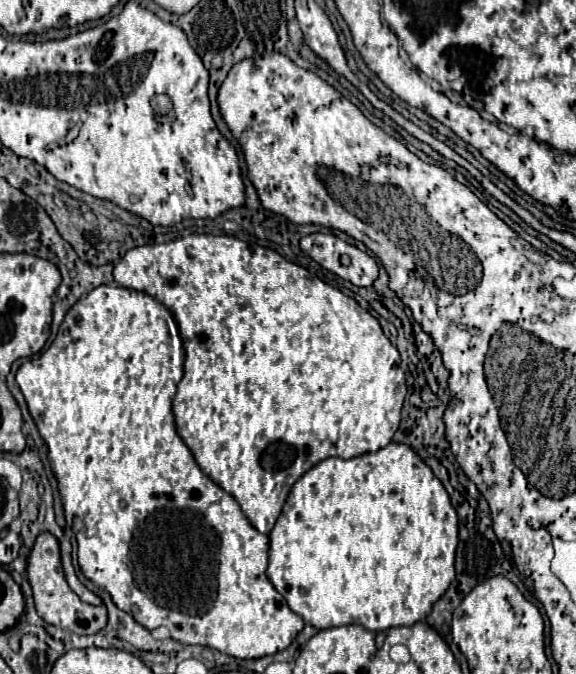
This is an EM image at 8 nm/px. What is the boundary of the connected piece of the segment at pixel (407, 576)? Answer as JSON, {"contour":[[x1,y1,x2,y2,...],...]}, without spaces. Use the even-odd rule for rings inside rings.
{"contour":[[391,442,389,446,381,448,375,454,363,454,363,456,349,458,349,460,327,458,327,460,315,464,291,488,291,494,287,496,283,512,269,534,269,540,271,540,271,548,269,548,267,576,269,576,271,584,287,600,289,608,295,614,299,614,305,620,305,624,311,624,317,630,327,630,327,628,345,626,345,624,359,624,373,632,383,632,383,630,395,628,395,626,413,626,417,622,423,622,429,616,433,604,447,592,447,588,455,580,455,548,459,542,455,508,451,506,449,494,443,488,443,484,439,482,439,478,435,478,431,468,413,452,413,448,409,448,405,444]]}

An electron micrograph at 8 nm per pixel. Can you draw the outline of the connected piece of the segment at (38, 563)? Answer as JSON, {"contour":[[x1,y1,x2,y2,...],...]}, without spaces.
{"contour":[[43,532,35,540,35,546,27,560,27,578,33,588,33,598,37,606,37,614,51,626,71,630,75,634,97,634,107,624,105,606,89,606,81,602,81,598,69,588,63,576,61,558,59,558,59,542,53,534]]}

